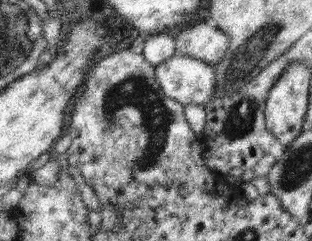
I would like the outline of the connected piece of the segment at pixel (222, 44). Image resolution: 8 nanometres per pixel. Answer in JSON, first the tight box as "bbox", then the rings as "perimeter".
{"bbox":[176,23,230,65],"perimeter":[[[213,23],[198,24],[186,30],[180,30],[180,36],[176,37],[177,50],[179,54],[195,57],[212,65],[220,64],[223,56],[228,52],[230,44],[229,36],[222,32]]]}

